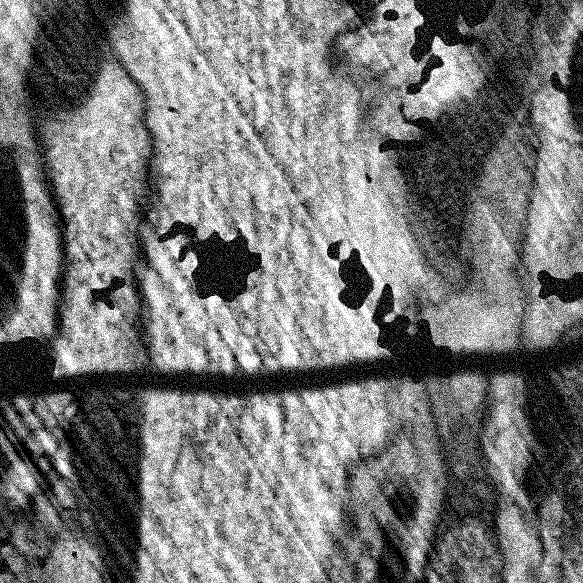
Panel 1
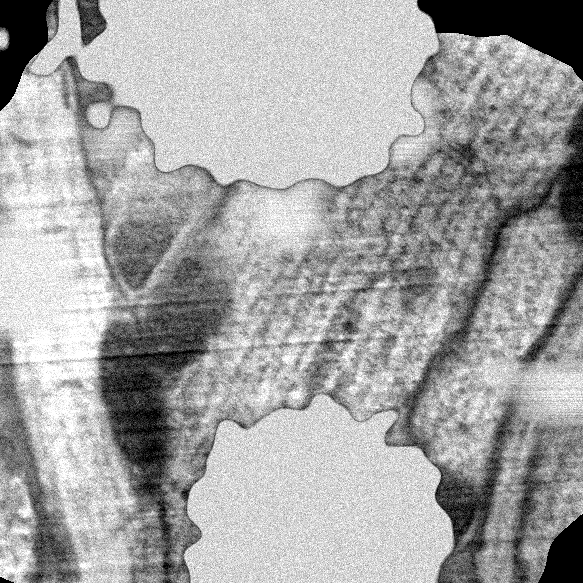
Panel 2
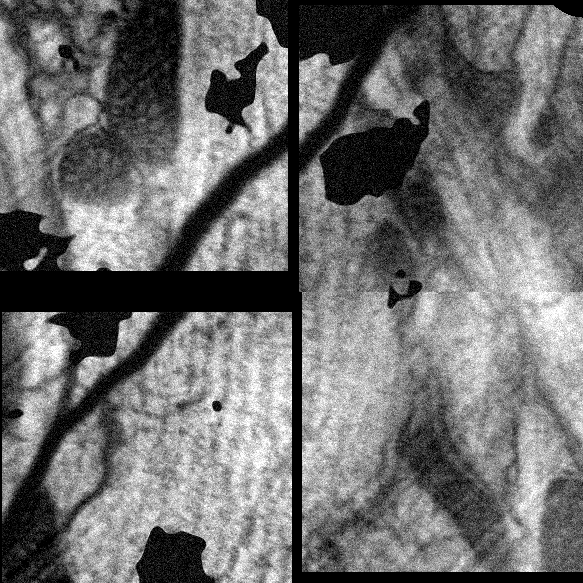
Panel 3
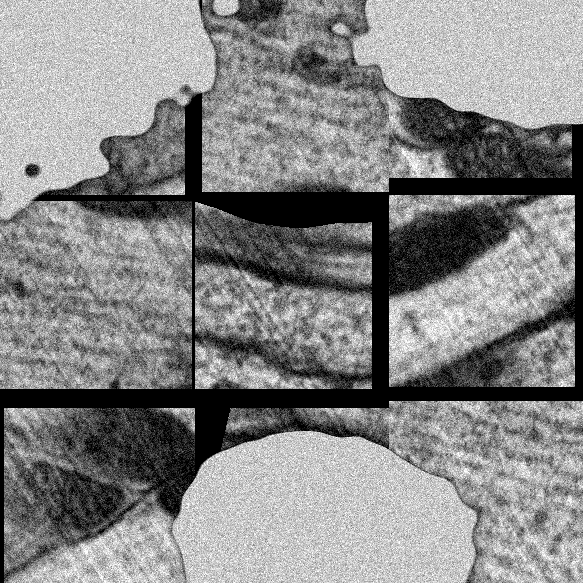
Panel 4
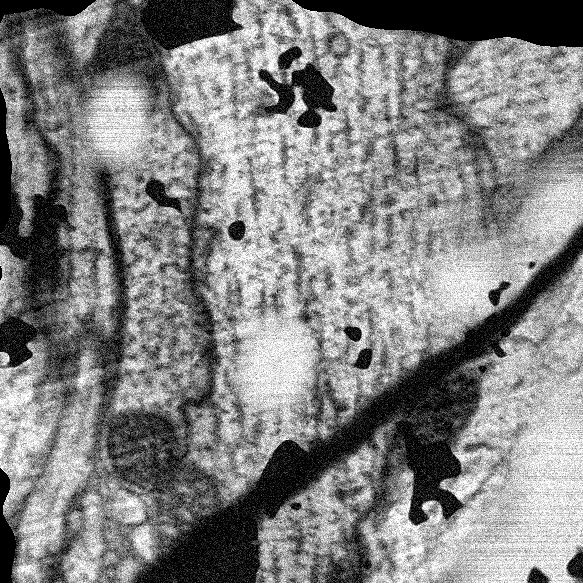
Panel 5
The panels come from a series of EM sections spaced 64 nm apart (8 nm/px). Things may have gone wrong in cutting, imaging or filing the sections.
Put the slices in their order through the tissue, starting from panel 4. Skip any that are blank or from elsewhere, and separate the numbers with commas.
4, 2, 5, 3, 1

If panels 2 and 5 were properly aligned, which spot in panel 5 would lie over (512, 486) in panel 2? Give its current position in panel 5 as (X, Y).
(83, 387)

